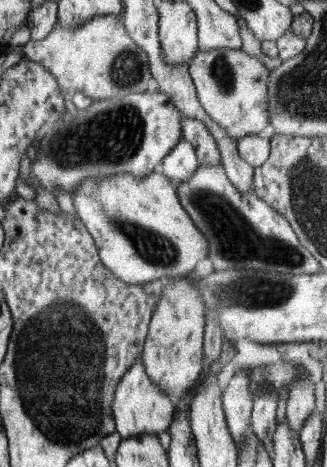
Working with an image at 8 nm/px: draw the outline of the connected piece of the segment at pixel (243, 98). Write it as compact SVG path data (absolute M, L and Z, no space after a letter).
M241 49L200 51L187 63L202 109L233 139L258 134L269 125L269 72L264 63Z

